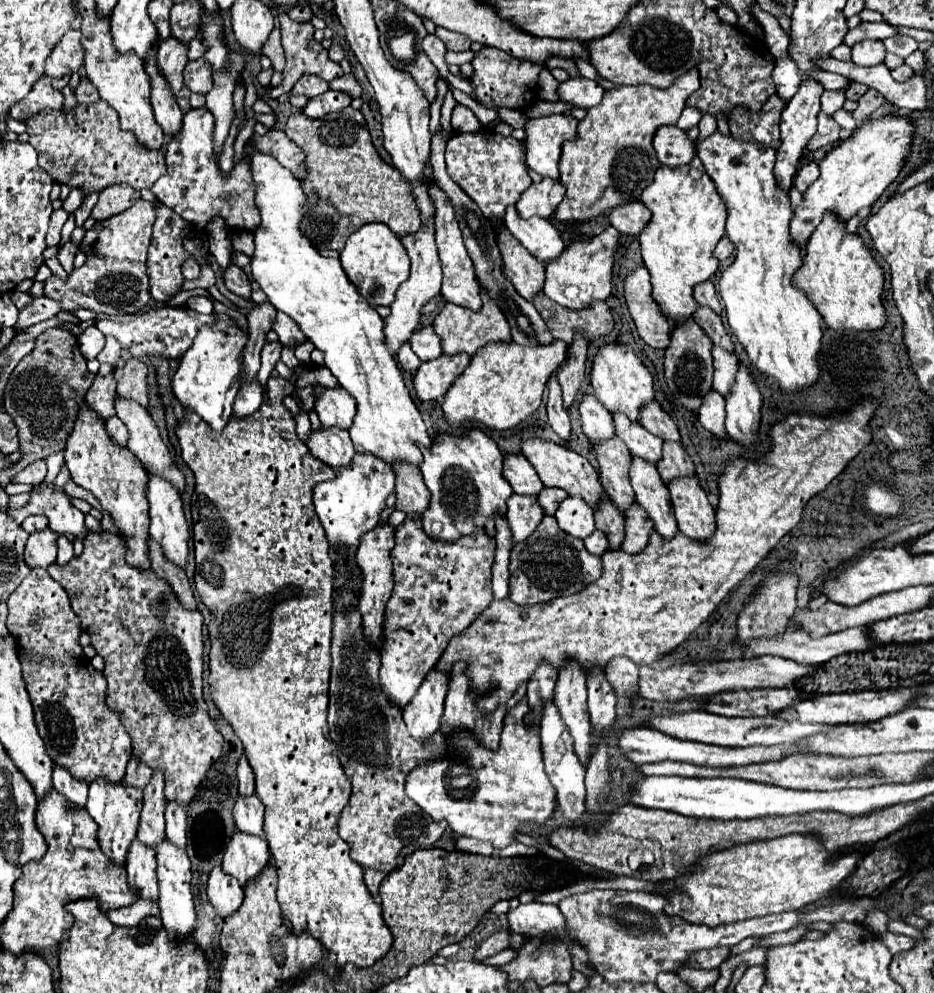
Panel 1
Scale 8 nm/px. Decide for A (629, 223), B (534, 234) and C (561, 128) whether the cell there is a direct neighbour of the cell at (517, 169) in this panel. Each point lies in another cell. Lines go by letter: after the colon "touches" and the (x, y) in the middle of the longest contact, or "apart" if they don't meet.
A: apart
B: touches (505, 213)
C: touches (525, 155)

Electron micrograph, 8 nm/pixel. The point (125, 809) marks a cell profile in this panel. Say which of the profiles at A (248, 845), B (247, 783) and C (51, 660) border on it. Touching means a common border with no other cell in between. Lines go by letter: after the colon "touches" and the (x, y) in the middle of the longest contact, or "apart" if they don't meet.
A: apart
B: apart
C: touches (106, 780)

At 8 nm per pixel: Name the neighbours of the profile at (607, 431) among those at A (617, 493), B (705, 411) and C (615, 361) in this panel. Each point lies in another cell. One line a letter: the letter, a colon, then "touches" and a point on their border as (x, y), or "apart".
A: touches (604, 440)
B: apart
C: touches (601, 404)

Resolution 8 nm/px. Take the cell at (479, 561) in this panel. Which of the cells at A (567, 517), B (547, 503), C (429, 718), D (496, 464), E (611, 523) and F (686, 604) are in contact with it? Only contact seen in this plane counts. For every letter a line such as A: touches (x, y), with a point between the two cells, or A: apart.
A: apart
B: apart
C: touches (418, 688)
D: touches (446, 542)
E: apart
F: touches (461, 633)

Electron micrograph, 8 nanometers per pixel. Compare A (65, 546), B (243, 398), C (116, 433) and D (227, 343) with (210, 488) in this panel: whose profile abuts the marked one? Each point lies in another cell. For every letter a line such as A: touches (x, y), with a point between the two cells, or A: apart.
A: apart
B: touches (250, 414)
C: apart
D: touches (207, 423)

